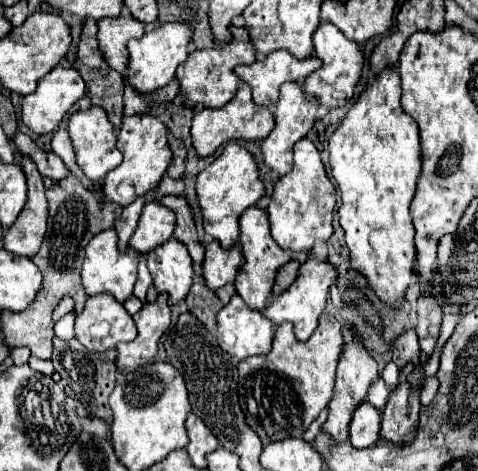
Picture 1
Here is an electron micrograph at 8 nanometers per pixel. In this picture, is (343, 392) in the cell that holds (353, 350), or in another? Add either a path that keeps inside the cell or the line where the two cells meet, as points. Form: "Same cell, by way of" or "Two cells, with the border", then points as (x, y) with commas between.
Same cell, by way of (350, 371)

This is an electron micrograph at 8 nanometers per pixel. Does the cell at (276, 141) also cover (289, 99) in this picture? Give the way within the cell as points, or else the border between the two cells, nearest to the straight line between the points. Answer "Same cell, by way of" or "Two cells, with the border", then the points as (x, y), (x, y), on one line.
Same cell, by way of (285, 121)

